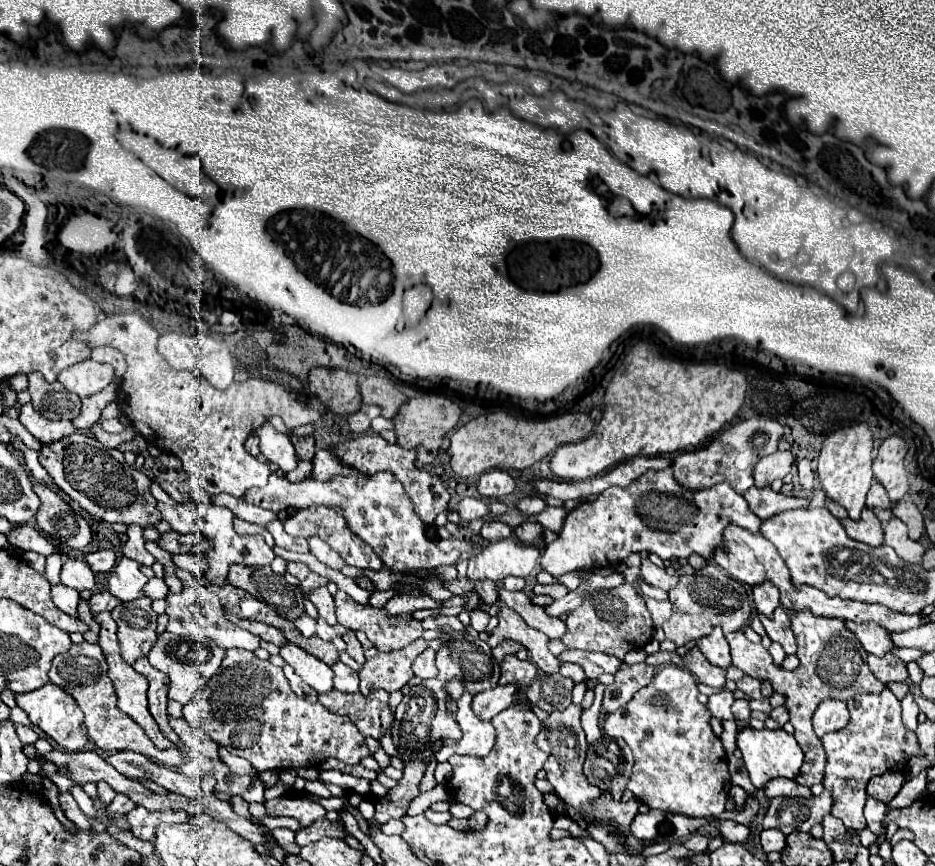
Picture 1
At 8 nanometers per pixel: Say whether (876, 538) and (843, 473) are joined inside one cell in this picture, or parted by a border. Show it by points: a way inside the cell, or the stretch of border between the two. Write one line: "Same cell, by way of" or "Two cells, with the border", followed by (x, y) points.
Two cells, with the border (828, 498), (842, 505), (847, 510), (850, 518), (855, 521), (861, 518), (862, 510), (865, 507)

